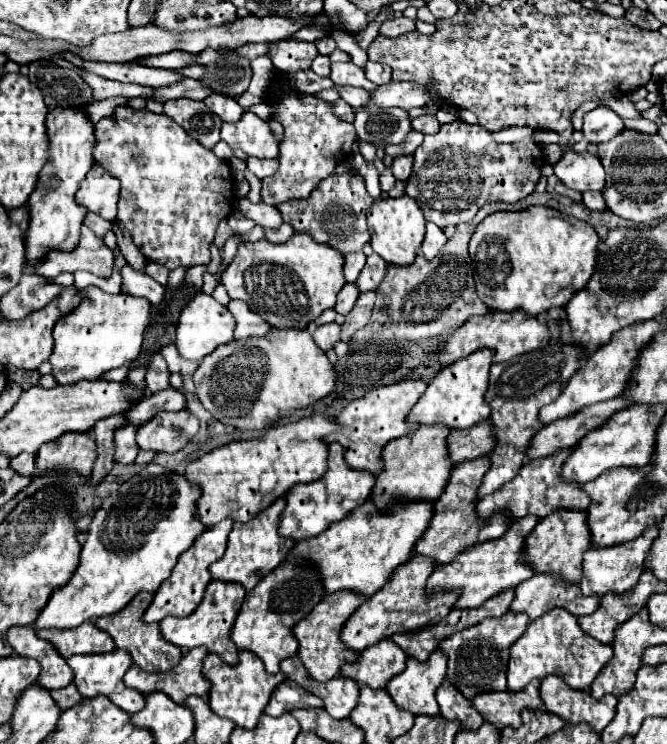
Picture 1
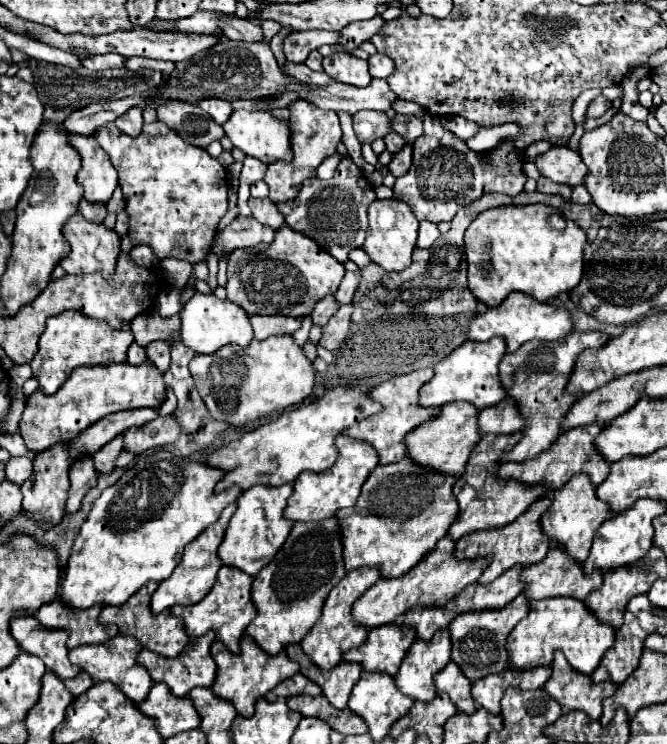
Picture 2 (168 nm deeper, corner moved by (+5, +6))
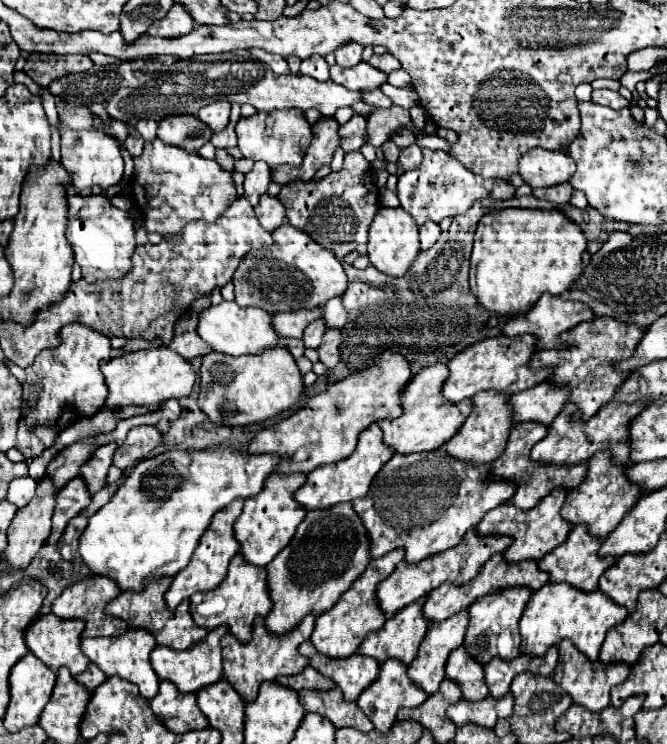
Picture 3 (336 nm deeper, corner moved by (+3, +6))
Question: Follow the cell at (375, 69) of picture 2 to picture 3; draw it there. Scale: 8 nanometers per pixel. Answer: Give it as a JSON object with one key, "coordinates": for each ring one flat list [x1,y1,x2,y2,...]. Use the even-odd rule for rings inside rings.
{"coordinates":[[384,53,384,55,372,55,372,59,368,61,372,67,384,71,384,73,390,73,394,69,400,69,400,61,396,57,392,57,390,53]]}

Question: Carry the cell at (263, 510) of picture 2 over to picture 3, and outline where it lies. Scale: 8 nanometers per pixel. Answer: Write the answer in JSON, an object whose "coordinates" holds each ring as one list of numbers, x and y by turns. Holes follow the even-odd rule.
{"coordinates":[[280,473,270,475,262,491,244,501,244,509,234,523,234,535,236,535,236,541,240,543,240,555,244,557,244,561,258,567,266,567,276,557,276,553,290,543,290,539,296,533,296,527,302,523,306,515,306,511,292,497,294,491,304,481,306,481,304,473,292,473,286,477,282,477]]}

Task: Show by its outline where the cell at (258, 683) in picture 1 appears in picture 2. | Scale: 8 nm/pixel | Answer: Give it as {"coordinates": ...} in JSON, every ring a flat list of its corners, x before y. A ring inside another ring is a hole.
{"coordinates":[[216,639,212,643,212,657,218,665,218,673,216,673,216,681,212,685,212,691,222,697,222,699,228,699,234,703,236,711,242,715,242,717,252,717,254,713,254,701,258,697,264,697,272,687,276,687,280,681,292,677,300,665,296,665,296,661,290,661,286,657,284,651,280,651,278,655,270,657,266,655,254,641,242,641,240,645,240,653,230,653,220,639]]}

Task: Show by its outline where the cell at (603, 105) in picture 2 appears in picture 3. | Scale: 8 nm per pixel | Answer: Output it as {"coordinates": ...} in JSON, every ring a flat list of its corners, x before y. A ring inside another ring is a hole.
{"coordinates":[[600,89,600,91,592,91,592,101,598,105,606,105,612,109,622,109,628,105,628,99,624,99,618,91,608,91,608,89]]}

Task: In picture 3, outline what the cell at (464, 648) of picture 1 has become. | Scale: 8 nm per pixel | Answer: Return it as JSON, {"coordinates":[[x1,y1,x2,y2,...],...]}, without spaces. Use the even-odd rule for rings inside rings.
{"coordinates":[[506,589,506,593,494,593,494,597,482,597,482,601,474,601,470,605,470,623,464,637,464,649,472,659,486,665,494,657,500,659,514,659,520,655,520,633,518,633,518,621,524,613,524,607,530,599,530,589]]}

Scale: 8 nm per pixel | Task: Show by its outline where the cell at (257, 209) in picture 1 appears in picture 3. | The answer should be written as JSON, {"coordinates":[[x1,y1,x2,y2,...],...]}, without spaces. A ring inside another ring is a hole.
{"coordinates":[[262,195,260,203,254,207,254,211,256,211,256,217,258,217,260,225,268,231,278,229,286,219,282,203,276,197,270,197,270,195]]}

